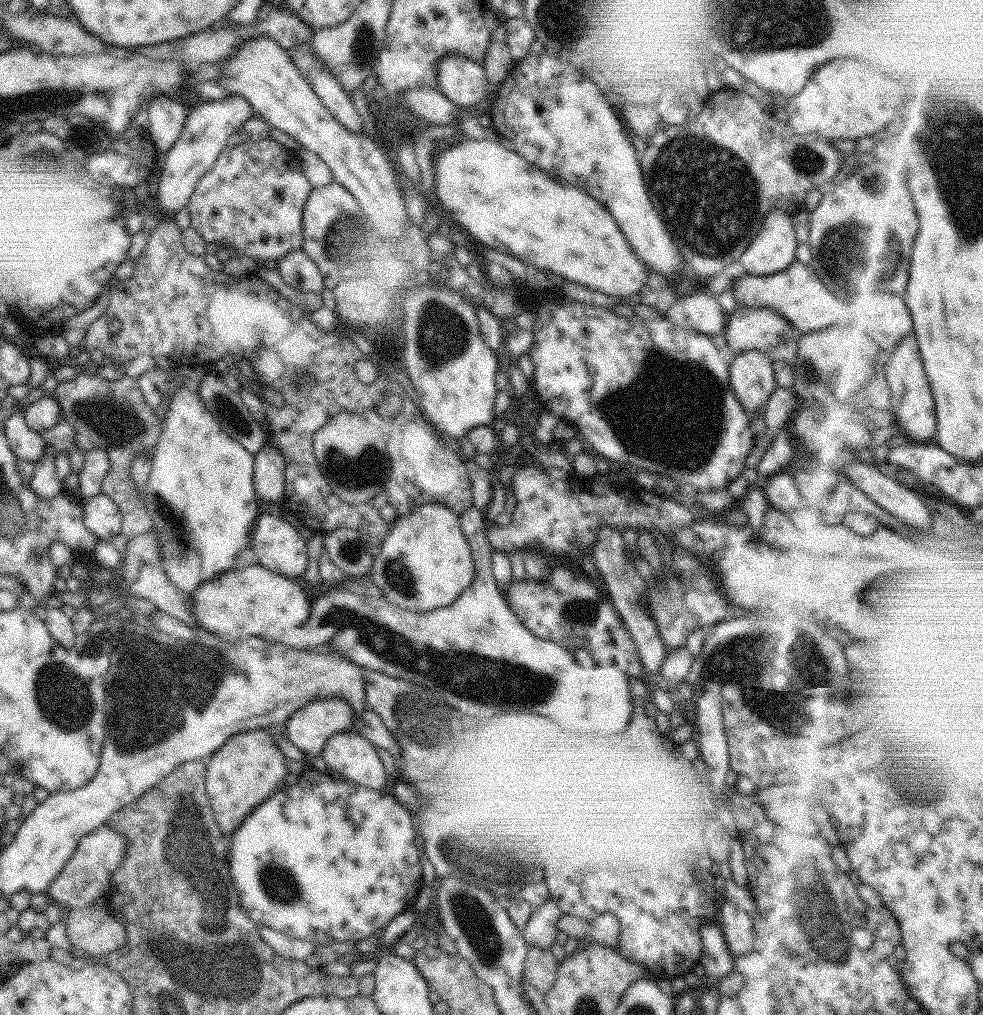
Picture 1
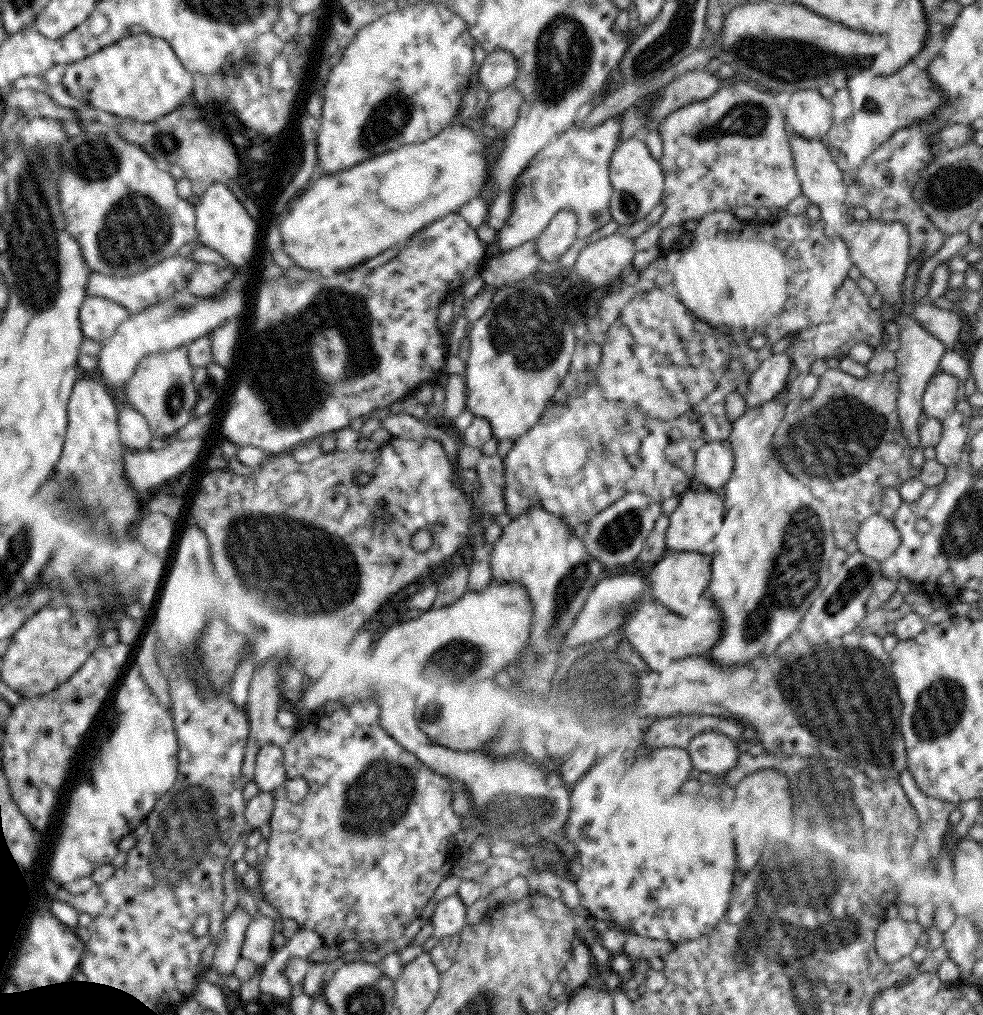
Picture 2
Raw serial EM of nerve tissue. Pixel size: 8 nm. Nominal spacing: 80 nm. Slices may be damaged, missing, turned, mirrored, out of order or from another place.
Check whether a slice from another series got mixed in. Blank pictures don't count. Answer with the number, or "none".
none

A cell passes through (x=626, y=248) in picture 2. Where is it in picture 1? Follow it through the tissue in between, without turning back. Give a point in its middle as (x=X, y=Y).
(x=363, y=302)

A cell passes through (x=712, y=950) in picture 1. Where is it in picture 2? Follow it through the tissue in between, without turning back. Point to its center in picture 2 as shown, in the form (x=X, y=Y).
(x=259, y=945)

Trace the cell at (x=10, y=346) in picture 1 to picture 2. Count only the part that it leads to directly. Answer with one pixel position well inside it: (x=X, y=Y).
(x=941, y=394)

